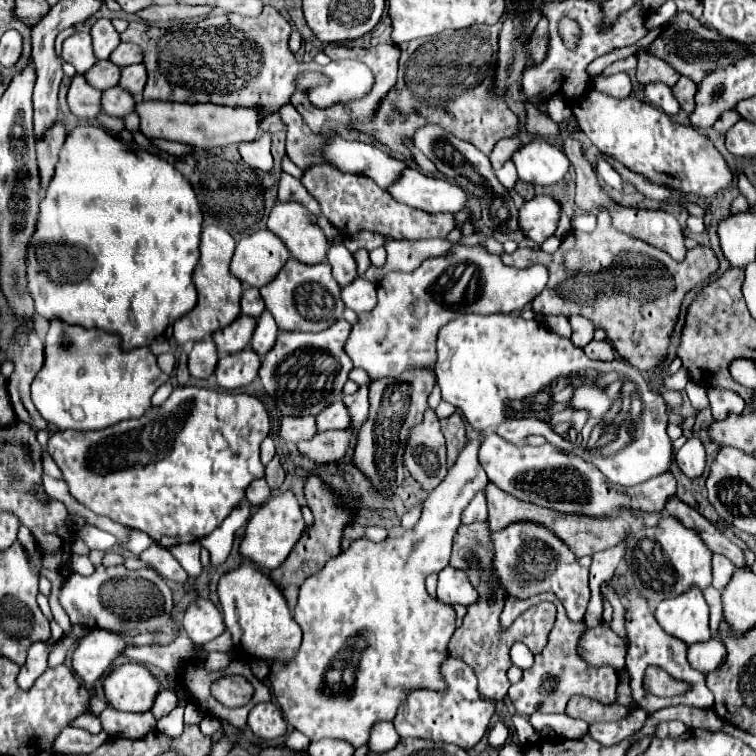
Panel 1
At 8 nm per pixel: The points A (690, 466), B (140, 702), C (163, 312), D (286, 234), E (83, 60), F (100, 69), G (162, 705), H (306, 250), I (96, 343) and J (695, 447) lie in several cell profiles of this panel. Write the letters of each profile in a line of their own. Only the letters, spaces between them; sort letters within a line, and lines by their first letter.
A J
B
C
D H
E
F
G
I

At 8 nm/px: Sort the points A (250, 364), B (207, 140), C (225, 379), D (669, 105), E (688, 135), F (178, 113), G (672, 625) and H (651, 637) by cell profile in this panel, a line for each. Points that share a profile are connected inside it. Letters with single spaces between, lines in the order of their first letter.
A C
B F
D
E
G
H

